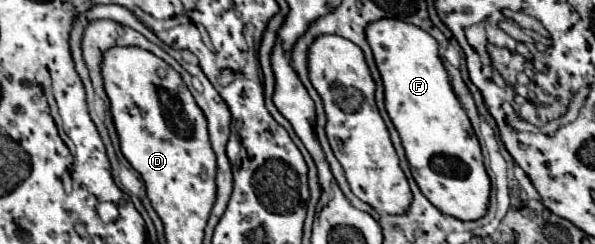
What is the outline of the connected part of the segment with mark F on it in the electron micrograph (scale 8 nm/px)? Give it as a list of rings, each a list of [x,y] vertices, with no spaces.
[[[379,19],[365,29],[385,89],[385,109],[401,137],[413,179],[423,195],[443,213],[461,221],[479,219],[489,205],[491,181],[473,127],[457,101],[439,59],[437,41],[417,25]]]

